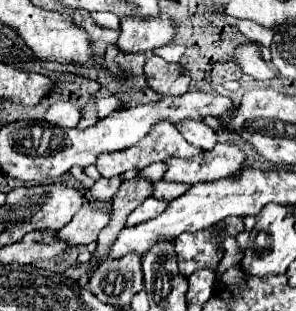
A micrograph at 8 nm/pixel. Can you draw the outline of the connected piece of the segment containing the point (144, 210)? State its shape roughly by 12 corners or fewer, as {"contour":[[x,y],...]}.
{"contour":[[148,198],[128,216],[126,226],[160,216],[168,202]]}

